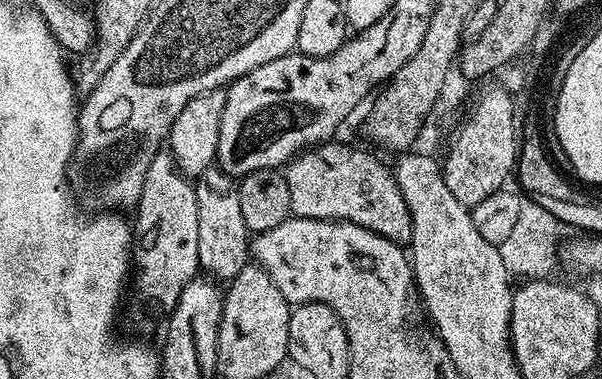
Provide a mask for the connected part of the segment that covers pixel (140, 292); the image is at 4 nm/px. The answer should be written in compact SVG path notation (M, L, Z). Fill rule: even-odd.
M163 151L158 153L152 159L152 167L148 167L148 175L144 175L144 187L142 194L136 206L136 214L138 213L138 225L136 221L136 233L142 236L142 242L137 242L136 248L132 253L132 261L136 268L132 273L132 293L134 289L134 297L138 300L138 309L142 313L162 313L168 315L176 307L176 303L180 299L180 291L184 291L184 287L188 282L195 280L196 274L199 272L198 267L198 236L196 235L196 195L194 194L193 184L183 174L178 172L178 164L175 163L169 152Z

